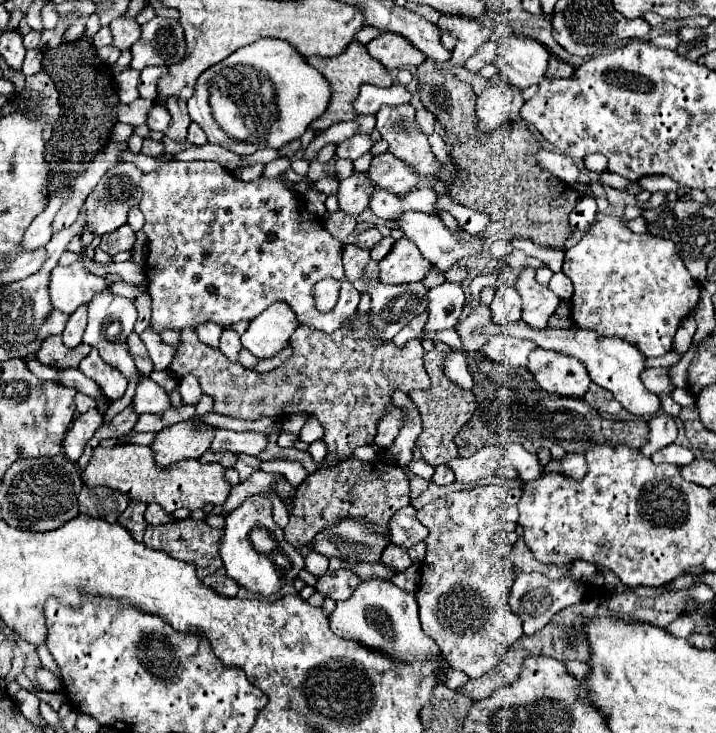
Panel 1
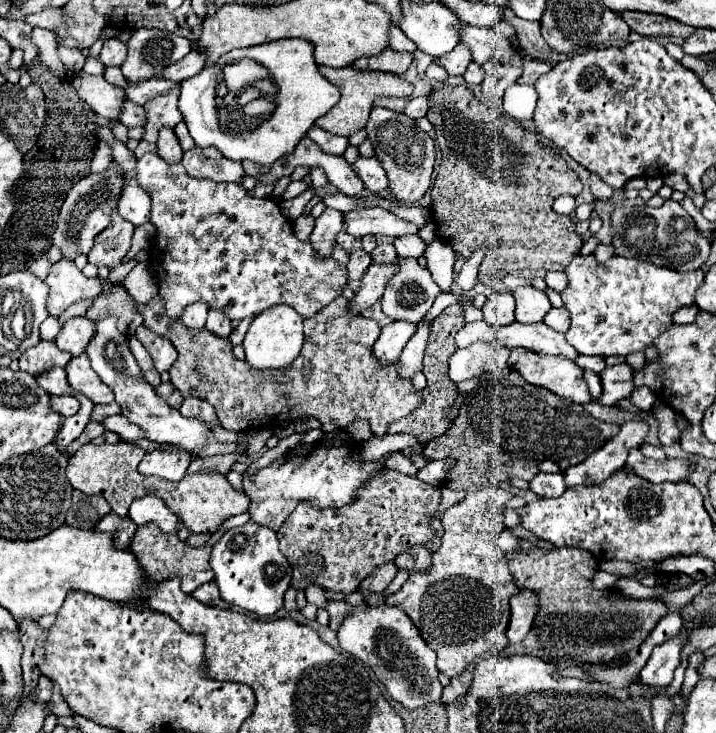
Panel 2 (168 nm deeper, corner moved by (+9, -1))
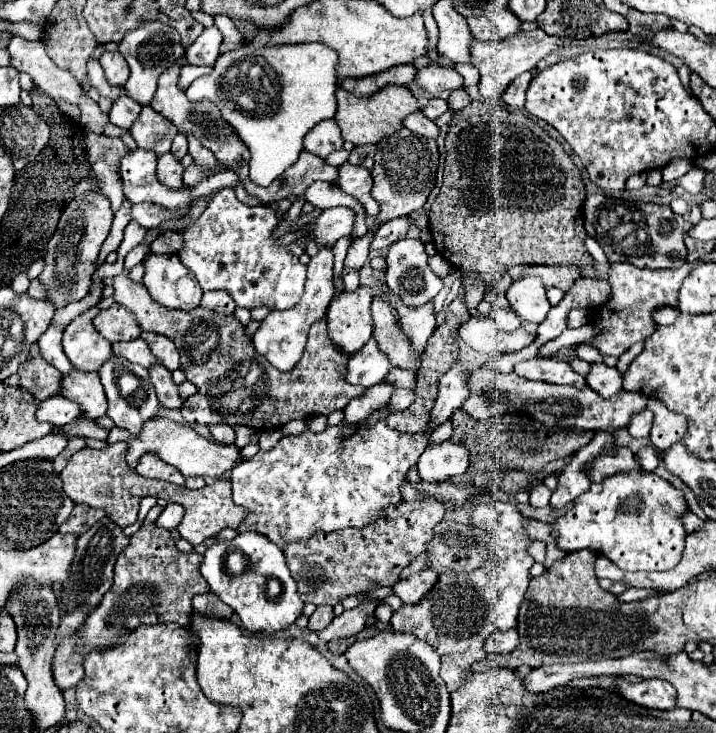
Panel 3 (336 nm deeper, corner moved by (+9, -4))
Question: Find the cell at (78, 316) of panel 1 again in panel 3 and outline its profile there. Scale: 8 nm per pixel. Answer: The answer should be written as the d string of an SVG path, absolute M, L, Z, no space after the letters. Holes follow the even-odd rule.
M97 307L89 309L87 313L75 317L63 331L63 351L71 365L83 373L99 371L101 365L113 357L111 343L89 323L89 319L99 312L101 310Z

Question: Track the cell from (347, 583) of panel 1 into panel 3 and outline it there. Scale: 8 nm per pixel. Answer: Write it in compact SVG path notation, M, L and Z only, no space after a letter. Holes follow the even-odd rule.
M423 499L423 501L413 501L405 503L401 501L397 507L391 507L377 523L371 523L369 527L363 529L353 529L349 527L349 533L343 535L343 531L331 533L331 535L313 535L313 539L307 539L305 543L293 543L285 547L285 559L287 567L291 571L291 577L297 583L301 599L305 603L315 603L315 605L337 605L345 597L359 595L359 593L369 593L375 587L383 585L393 585L399 581L399 573L417 557L425 551L429 539L433 537L433 527L443 519L443 505L435 499Z

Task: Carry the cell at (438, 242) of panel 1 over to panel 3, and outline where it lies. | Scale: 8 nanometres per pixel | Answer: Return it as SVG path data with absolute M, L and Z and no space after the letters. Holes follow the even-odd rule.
M349 207L323 209L313 221L309 235L317 247L331 247L339 237L351 235L355 223L355 213Z

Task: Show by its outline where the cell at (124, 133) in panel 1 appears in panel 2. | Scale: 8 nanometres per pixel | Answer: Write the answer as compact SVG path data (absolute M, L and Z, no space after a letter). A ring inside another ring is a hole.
M100 141L97 147L91 165L91 172L96 174L105 171L112 161L112 150L107 142Z

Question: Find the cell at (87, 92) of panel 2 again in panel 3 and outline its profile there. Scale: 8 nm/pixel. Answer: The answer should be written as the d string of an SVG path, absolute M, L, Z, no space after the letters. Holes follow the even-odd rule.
M13 35L9 41L9 57L11 67L21 73L27 73L35 87L47 93L53 99L65 99L73 105L79 103L85 89L69 75L69 71L59 69L47 55L45 47L39 41L27 41L23 37Z

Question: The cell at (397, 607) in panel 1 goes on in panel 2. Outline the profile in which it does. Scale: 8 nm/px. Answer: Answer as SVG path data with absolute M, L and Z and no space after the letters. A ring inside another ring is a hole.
M361 604L349 606L349 610L351 612L345 614L337 630L339 646L365 662L379 682L385 684L391 698L405 708L421 708L429 702L441 702L443 686L437 680L439 670L435 666L435 652L425 644L409 616L391 604Z

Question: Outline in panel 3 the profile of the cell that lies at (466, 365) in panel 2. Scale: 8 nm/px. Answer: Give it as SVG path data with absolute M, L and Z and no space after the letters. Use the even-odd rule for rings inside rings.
M457 361L439 379L439 395L431 409L427 429L421 433L397 433L387 427L385 419L369 427L365 421L341 423L325 427L321 433L303 431L299 435L287 435L271 451L259 451L253 459L239 463L231 471L233 503L247 511L237 533L261 533L283 549L287 543L305 541L317 531L333 533L377 521L393 503L401 501L405 473L417 465L419 455L431 439L431 429L461 409L467 397L465 367Z

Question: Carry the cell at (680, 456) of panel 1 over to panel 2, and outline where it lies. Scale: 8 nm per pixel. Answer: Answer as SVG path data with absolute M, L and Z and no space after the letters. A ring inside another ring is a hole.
M643 444L641 448L641 454L647 456L647 458L653 458L653 460L665 460L665 450L663 448L657 448L657 446L651 446L651 444Z

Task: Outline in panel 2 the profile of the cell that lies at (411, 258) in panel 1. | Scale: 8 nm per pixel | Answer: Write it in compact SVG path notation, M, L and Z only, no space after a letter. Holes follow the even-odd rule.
M395 258L395 262L391 264L371 264L361 280L357 296L349 304L349 310L361 314L365 308L373 306L383 296L387 282L397 274L397 268L399 268L399 258Z

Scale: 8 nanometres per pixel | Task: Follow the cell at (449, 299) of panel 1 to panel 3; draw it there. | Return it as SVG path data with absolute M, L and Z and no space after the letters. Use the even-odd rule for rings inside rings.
M377 383L373 387L367 387L361 395L357 395L347 407L345 407L345 423L357 423L369 417L371 413L379 411L389 403L393 387L389 383Z

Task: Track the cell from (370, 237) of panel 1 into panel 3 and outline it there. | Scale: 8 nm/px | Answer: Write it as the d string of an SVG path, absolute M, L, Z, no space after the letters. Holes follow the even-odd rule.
M401 217L401 219L393 219L385 225L381 225L381 229L375 233L373 237L373 243L371 243L371 249L383 249L383 247L389 247L393 245L395 241L399 241L401 237L407 235L409 227L411 227L413 219L411 217Z

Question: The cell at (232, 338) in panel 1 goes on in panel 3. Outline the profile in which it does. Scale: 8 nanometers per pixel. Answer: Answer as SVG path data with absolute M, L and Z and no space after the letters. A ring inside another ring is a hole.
M205 291L203 299L201 299L203 307L209 307L213 311L221 311L223 315L233 313L235 311L235 301L227 291Z

